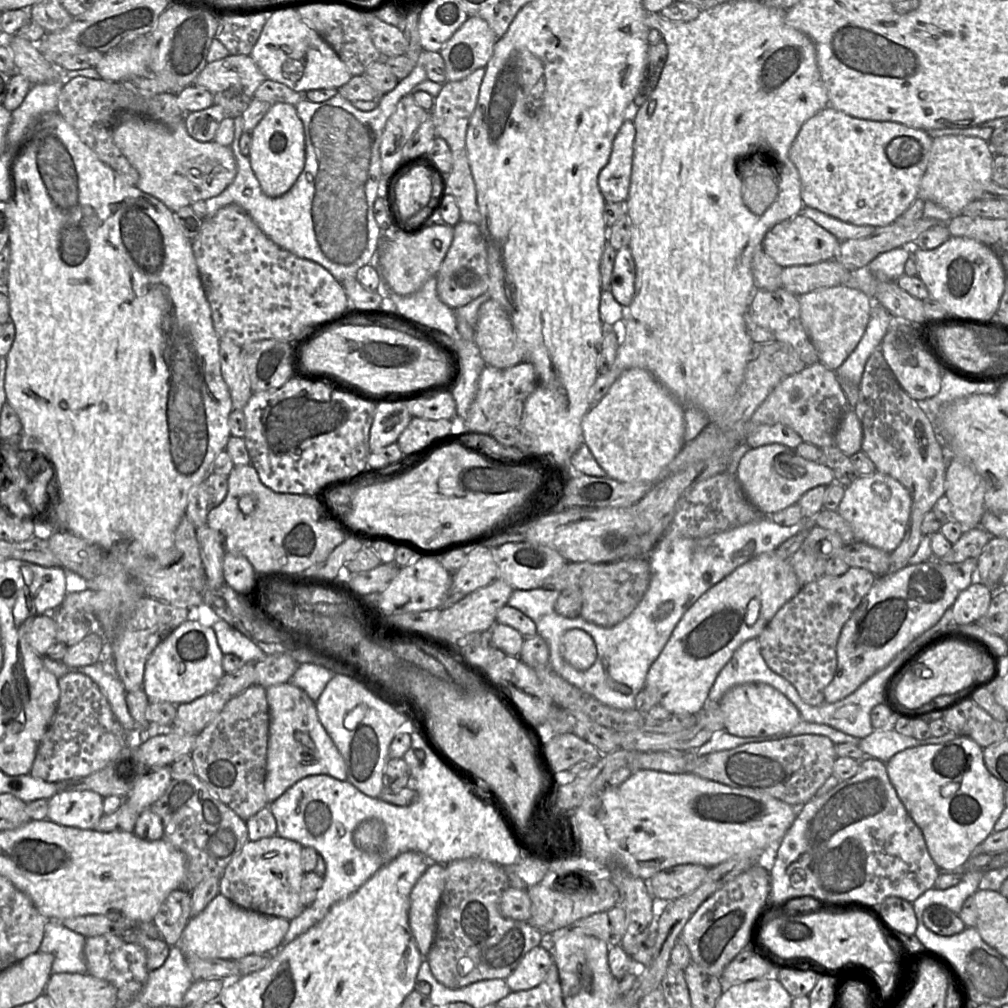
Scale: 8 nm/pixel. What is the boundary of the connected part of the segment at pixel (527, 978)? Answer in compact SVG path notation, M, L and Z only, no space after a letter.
M537 946L525 955L505 981L513 992L532 989L545 979L553 962L552 954Z

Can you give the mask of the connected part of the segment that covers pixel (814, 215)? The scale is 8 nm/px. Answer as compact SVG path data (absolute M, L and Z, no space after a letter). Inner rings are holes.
M807 206L803 207L800 214L812 219L818 225L833 234L839 241L863 237L876 229L876 227L870 225L854 225L847 223Z

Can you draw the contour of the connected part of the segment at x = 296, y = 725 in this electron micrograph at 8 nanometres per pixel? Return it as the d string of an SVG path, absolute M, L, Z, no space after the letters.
M288 682L266 688L266 697L270 724L264 790L268 805L307 776L325 774L347 780L344 759L321 724L315 702L306 692Z

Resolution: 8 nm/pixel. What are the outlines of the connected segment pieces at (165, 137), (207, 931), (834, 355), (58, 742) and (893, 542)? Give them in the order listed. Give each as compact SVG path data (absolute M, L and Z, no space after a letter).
M124 115L113 129L113 141L137 170L139 190L160 200L175 212L222 193L235 179L237 164L231 146L200 142L187 132L185 121L167 126L136 115Z
M218 893L201 913L189 919L179 944L175 946L179 946L185 958L195 956L201 959L238 960L250 954L275 952L279 949L289 926L288 919L244 909Z
M847 285L815 289L798 296L800 318L819 362L832 371L839 368L860 342L870 319L869 297Z
M79 672L67 673L58 679L58 686L57 709L29 773L48 783L86 777L103 769L127 746L129 736L90 677Z
M876 471L859 476L845 488L837 512L850 524L858 542L892 553L905 536L911 506L910 492L893 477Z

